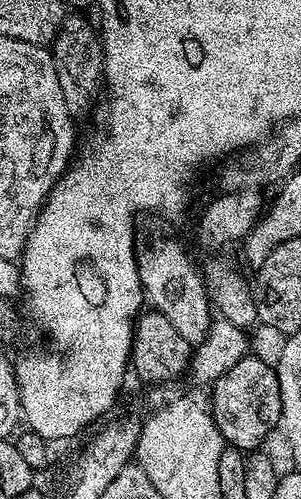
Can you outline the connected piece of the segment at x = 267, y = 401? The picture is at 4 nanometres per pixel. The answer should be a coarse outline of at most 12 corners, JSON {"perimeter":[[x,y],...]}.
{"perimeter":[[248,355],[210,386],[230,448],[255,451],[284,420],[276,366]]}

